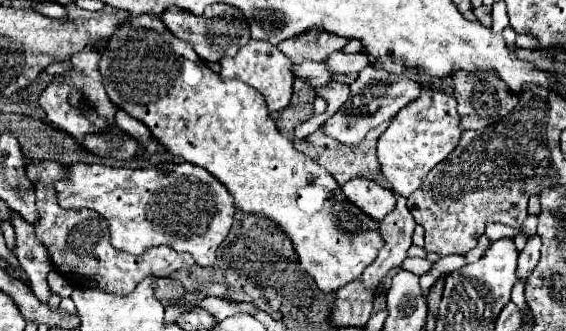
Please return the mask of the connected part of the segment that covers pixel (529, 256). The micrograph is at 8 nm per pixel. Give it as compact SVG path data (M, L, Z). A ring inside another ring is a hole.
M534 236L534 238L528 238L526 242L526 248L520 252L518 256L518 280L526 282L528 280L528 274L532 274L532 270L536 268L536 262L540 258L540 238Z

